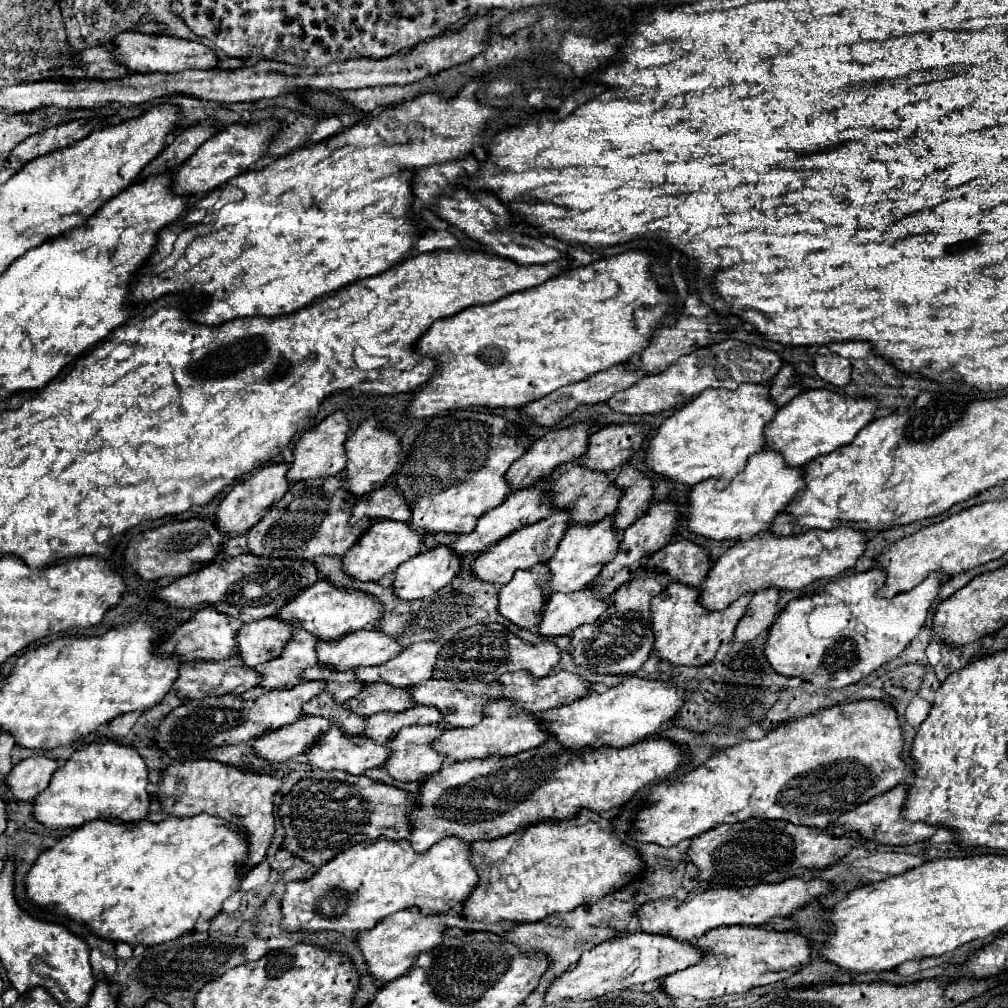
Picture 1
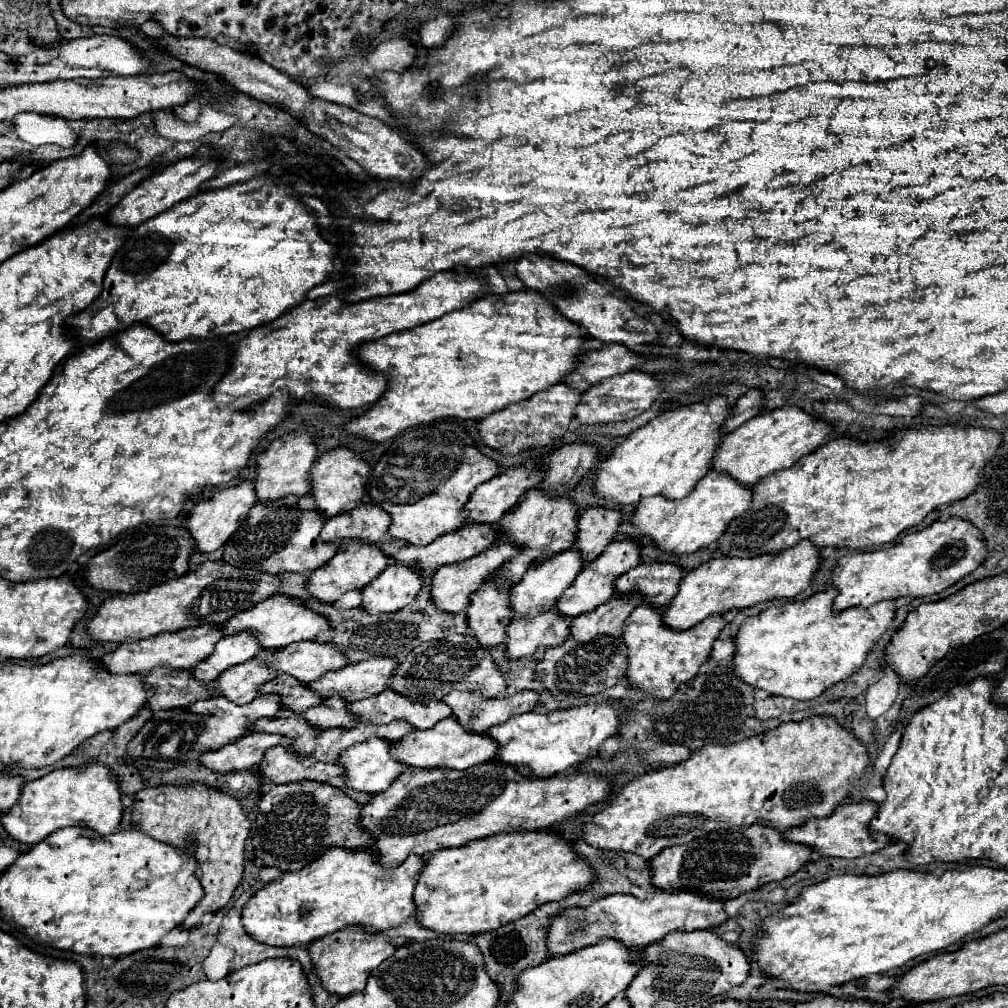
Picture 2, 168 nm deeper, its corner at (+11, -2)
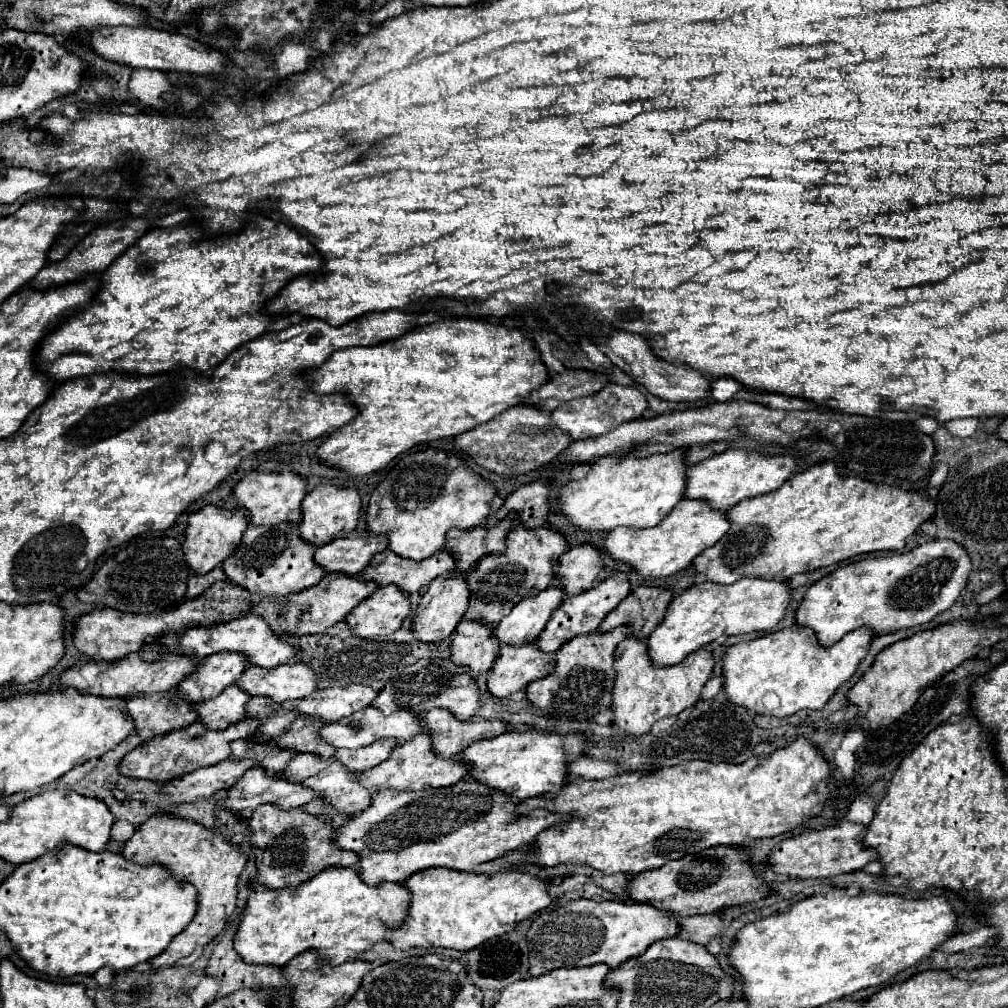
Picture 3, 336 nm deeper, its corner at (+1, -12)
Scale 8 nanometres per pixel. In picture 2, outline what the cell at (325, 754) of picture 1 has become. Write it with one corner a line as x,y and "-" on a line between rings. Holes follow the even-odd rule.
277,745
263,753
259,773
269,783
297,783
297,781
327,783
331,777
341,775
341,767
333,767
333,763
317,763
313,767
305,767
301,763
301,755

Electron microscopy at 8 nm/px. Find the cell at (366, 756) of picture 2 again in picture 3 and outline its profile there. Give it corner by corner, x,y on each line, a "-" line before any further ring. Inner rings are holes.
335,761
335,765
329,765
315,777
305,779
303,783
315,791
321,791
323,797
329,799
337,811
349,815
365,811
371,805
371,793
375,791
363,789
363,785
359,785
359,777
349,769
343,769
339,761

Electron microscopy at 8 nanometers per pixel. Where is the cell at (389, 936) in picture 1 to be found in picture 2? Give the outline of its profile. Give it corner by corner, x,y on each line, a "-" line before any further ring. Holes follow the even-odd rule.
347,927
331,935
323,935
309,945
311,963
315,969
315,975
323,983
323,989
339,997
345,997
353,991
361,991
361,987
365,987
369,971
373,971
373,967
377,967
381,961
393,955
393,951
395,947
389,945
387,937
379,933
377,935
365,933
361,931
361,927

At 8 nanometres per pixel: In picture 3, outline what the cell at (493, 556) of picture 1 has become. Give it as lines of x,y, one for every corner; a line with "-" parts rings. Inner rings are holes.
455,573
455,577
441,575
435,581
431,581
429,589
419,601
417,615
413,619
413,631
417,639
429,643
429,641
439,641
449,637
459,625
459,621
463,619
463,613
467,609
467,597
471,597
471,593
467,593
467,573

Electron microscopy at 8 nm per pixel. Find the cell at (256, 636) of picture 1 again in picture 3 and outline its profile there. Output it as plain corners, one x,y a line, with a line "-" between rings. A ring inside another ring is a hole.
215,653
203,659
203,665
179,683
177,693
193,703
209,701
217,697
223,687
233,685
249,665
241,653

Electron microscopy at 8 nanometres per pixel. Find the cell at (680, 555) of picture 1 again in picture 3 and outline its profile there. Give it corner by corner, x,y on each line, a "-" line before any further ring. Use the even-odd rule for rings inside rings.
637,587
603,619
599,631
611,631
619,625
629,625
631,635
647,639
663,621
671,599
671,589

